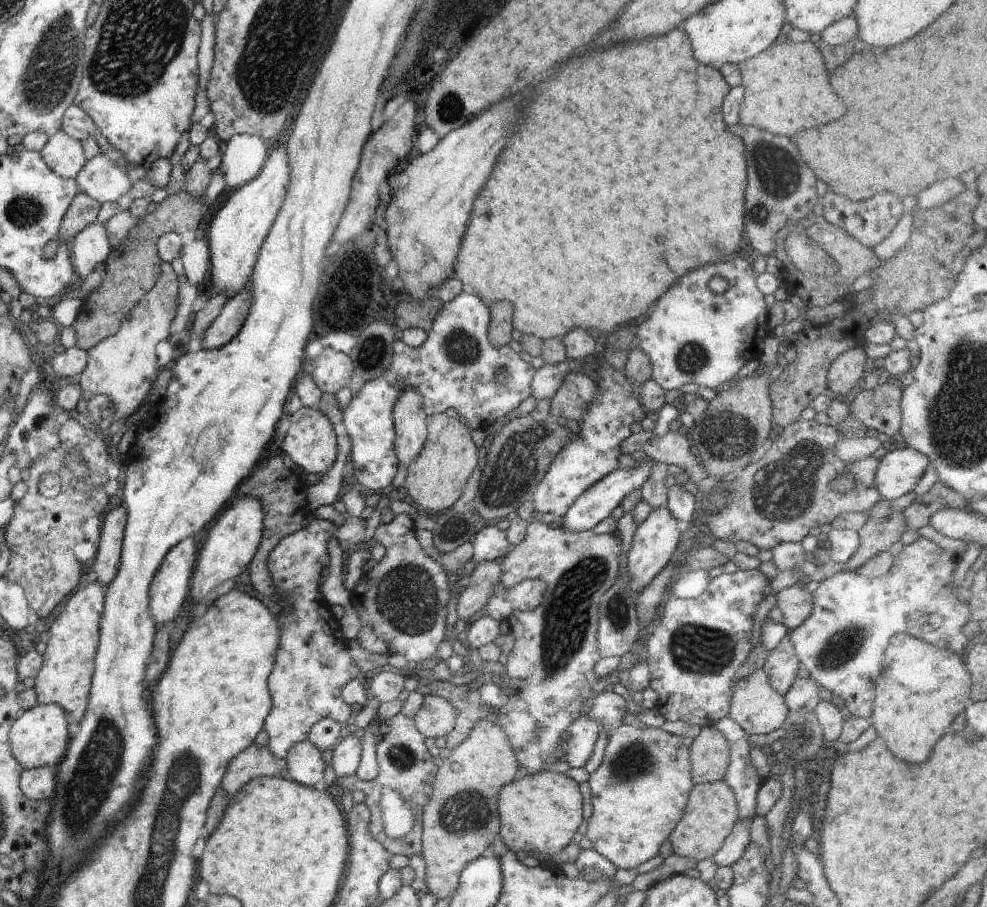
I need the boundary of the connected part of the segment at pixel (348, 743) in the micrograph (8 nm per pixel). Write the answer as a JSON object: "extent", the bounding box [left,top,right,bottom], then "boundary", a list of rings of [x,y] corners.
{"extent":[331,735,361,781],"boundary":[[[348,735],[333,746],[331,765],[334,767],[338,781],[357,771],[361,761],[361,742],[353,735]]]}

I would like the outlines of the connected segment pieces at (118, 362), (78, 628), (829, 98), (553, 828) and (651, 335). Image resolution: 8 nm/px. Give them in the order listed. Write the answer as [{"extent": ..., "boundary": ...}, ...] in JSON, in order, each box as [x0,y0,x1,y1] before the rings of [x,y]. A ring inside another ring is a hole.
[{"extent":[77,262,178,423],"boundary":[[[162,262],[161,275],[154,288],[131,310],[119,331],[87,350],[89,359],[77,384],[82,391],[81,399],[89,402],[97,394],[108,396],[114,403],[114,421],[120,419],[130,423],[130,416],[138,410],[160,373],[161,368],[156,360],[156,344],[170,336],[178,286],[178,276],[174,273],[172,265]]]},{"extent":[34,581,105,724],"boundary":[[[95,581],[84,588],[84,590],[75,590],[64,606],[64,610],[58,614],[58,617],[45,636],[47,643],[46,650],[43,654],[43,663],[35,676],[34,688],[36,691],[37,701],[40,705],[55,704],[64,709],[68,724],[80,724],[84,718],[93,672],[95,669],[95,656],[100,634],[100,621],[104,610],[105,590],[98,581]]]},{"extent":[739,40,846,138],"boundary":[[[788,40],[782,44],[772,44],[754,58],[739,62],[742,86],[746,90],[740,108],[740,124],[792,138],[804,128],[814,128],[842,118],[846,108],[830,88],[820,49],[810,40]]]},{"extent":[497,771,584,857],"boundary":[[[552,771],[525,773],[520,779],[514,779],[500,789],[497,803],[501,840],[511,849],[523,848],[535,856],[549,854],[556,857],[572,842],[584,820],[579,783],[565,774]]]},{"extent":[631,256,770,391],"boundary":[[[743,256],[734,257],[728,262],[708,263],[704,268],[681,276],[658,299],[650,318],[641,318],[631,328],[634,345],[640,347],[650,359],[651,378],[665,391],[680,389],[684,384],[696,384],[714,390],[720,384],[733,380],[749,360],[761,359],[762,342],[770,335],[770,328],[769,309],[764,302],[765,294],[758,288],[757,275],[752,269],[751,260]],[[714,276],[726,278],[728,289],[724,293],[714,293],[708,287],[708,282]]]}]

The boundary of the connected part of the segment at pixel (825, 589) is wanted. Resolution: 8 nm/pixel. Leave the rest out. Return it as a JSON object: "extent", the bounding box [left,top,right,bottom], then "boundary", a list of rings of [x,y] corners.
{"extent":[789,537,971,719],"boundary":[[[920,537],[913,544],[903,546],[901,552],[894,556],[891,569],[884,576],[869,579],[854,571],[842,570],[827,579],[823,578],[812,593],[813,609],[810,616],[789,631],[792,646],[801,664],[808,669],[809,677],[818,686],[840,696],[852,717],[870,719],[885,650],[896,632],[908,632],[936,648],[963,656],[971,642],[960,630],[971,620],[971,614],[969,603],[960,601],[958,590],[950,591],[956,568],[957,560],[948,552],[933,541]]]}

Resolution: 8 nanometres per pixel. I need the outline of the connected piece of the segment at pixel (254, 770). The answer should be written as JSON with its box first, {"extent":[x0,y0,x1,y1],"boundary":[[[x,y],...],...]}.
{"extent":[220,744,287,800],"boundary":[[[252,744],[228,762],[220,787],[225,790],[230,800],[249,780],[258,777],[280,777],[284,768],[287,768],[286,761],[276,758],[267,746],[259,748]]]}

